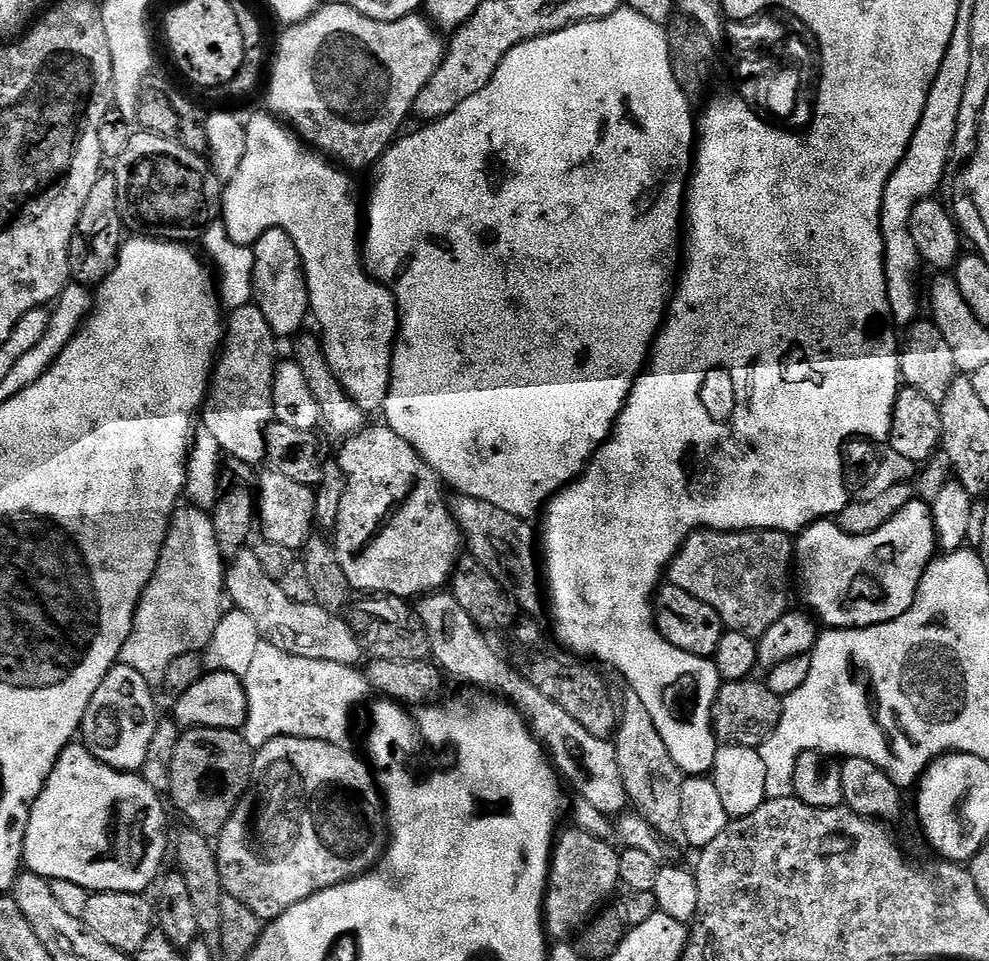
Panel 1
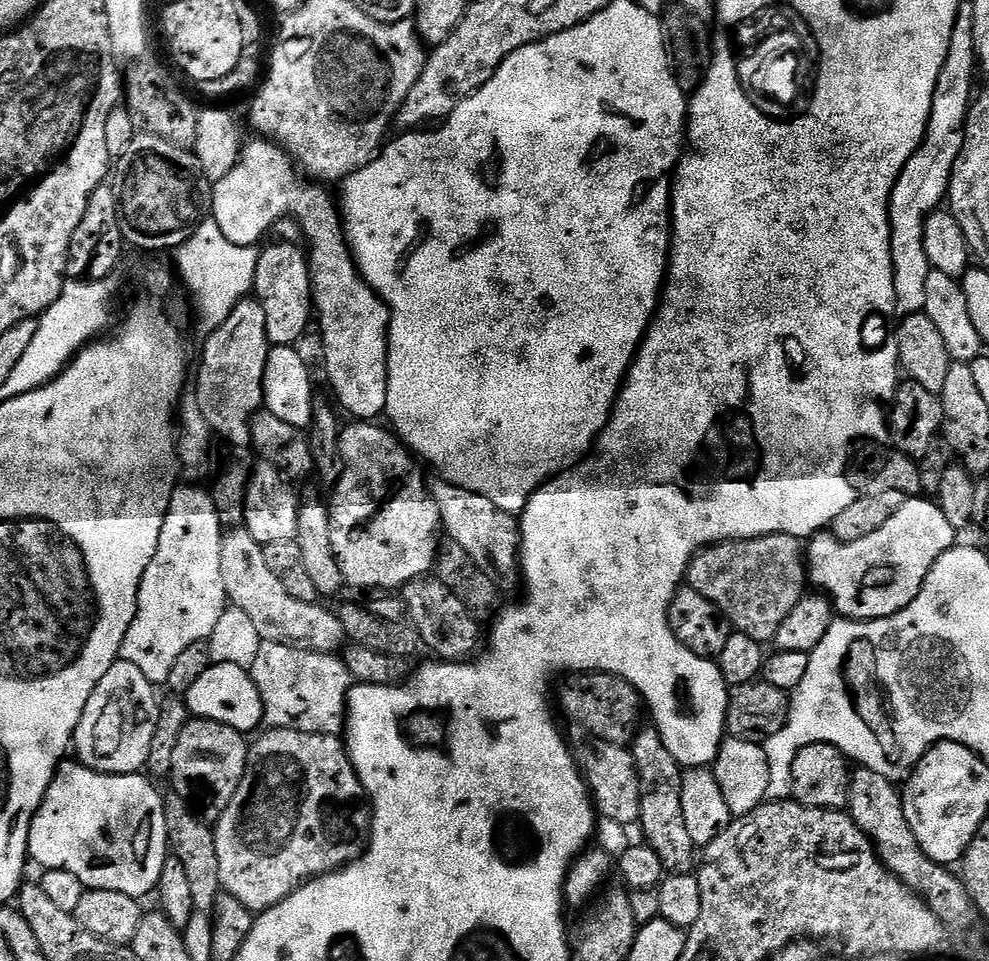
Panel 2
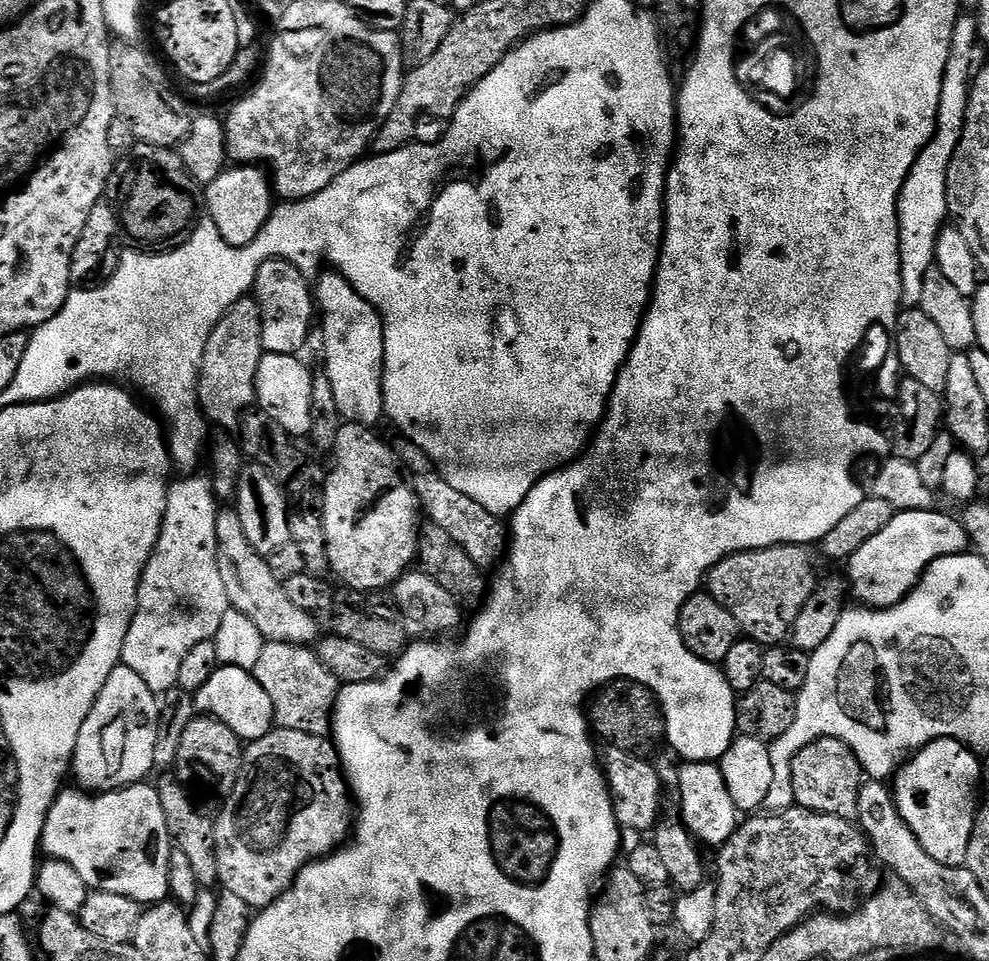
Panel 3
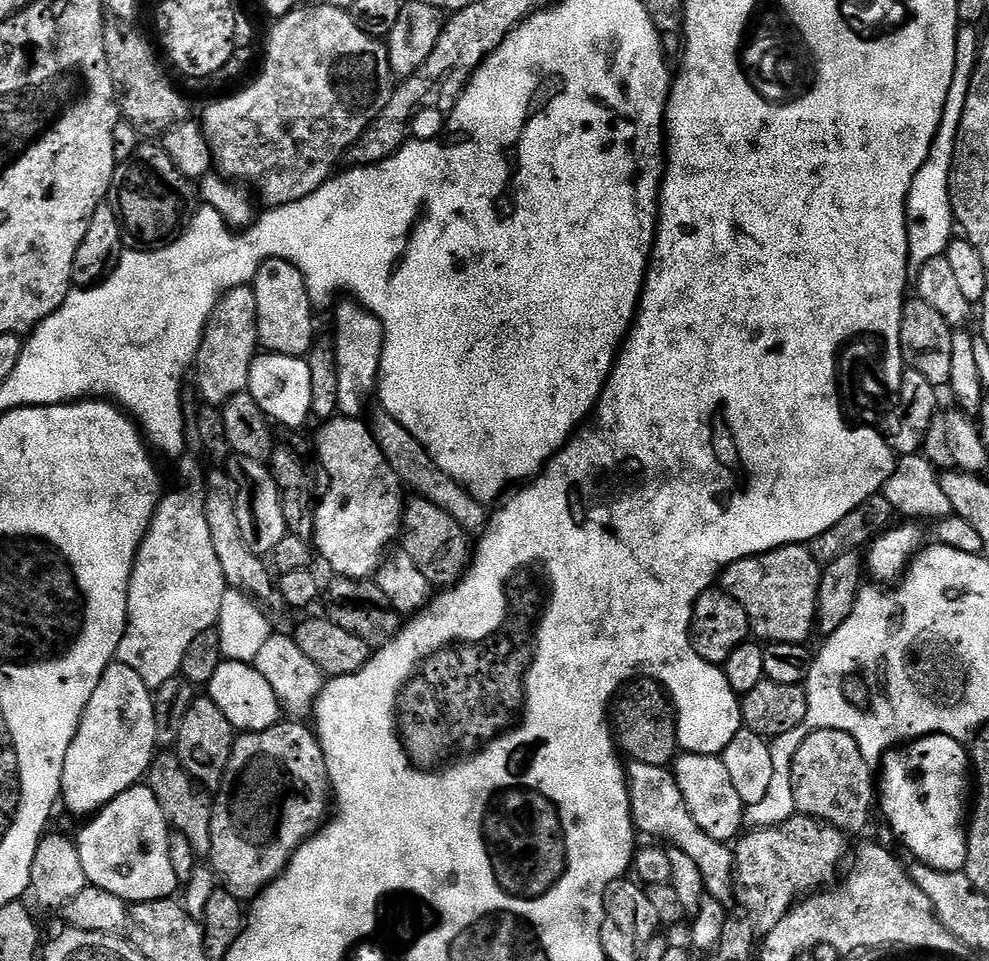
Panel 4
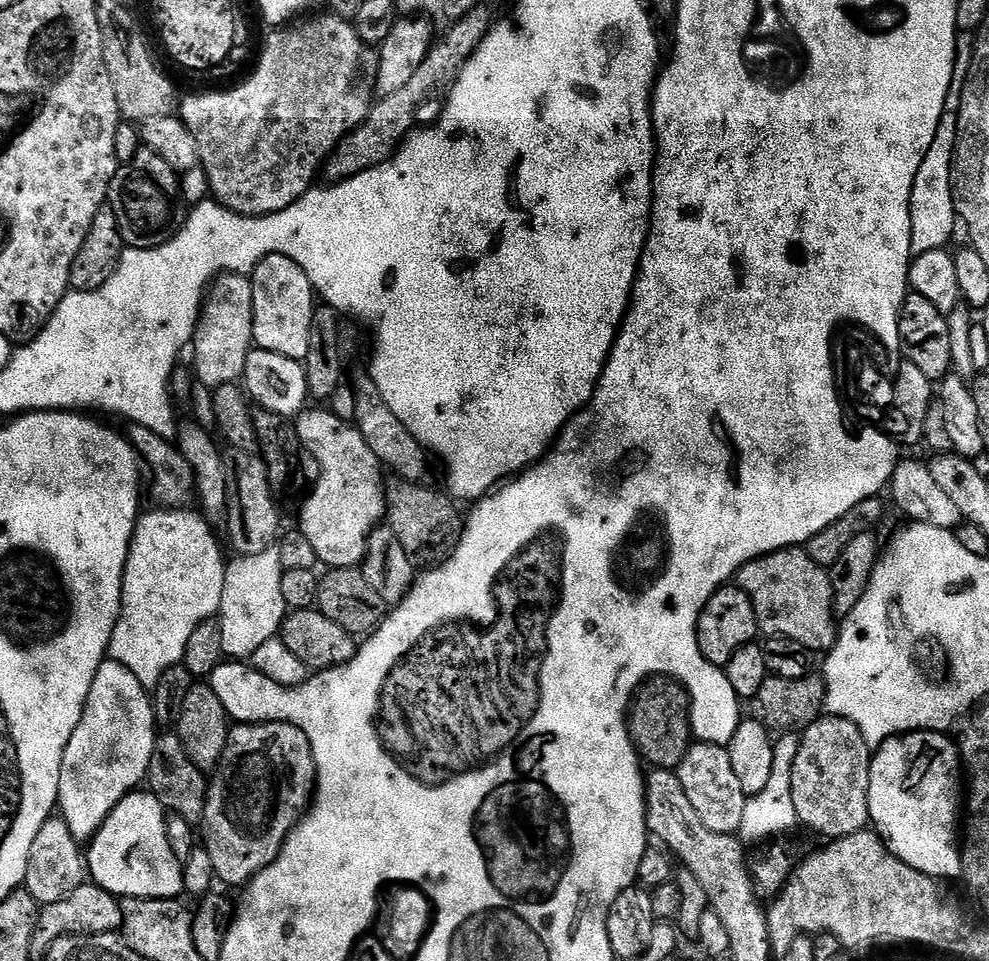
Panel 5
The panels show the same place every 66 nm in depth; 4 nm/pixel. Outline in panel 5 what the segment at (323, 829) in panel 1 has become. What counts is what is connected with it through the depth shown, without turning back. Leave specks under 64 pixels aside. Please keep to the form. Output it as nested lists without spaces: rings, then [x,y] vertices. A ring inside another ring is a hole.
[[[282,722],[229,727],[226,748],[210,773],[204,819],[198,825],[217,881],[244,886],[254,879],[308,811],[315,790],[314,754],[300,728]]]

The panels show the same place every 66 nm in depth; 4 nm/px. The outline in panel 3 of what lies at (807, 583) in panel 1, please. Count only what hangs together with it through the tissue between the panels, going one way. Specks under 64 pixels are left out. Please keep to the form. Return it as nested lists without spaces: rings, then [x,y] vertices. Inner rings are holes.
[[[914,510],[913,512],[897,511],[896,516],[886,526],[886,530],[878,530],[866,546],[862,546],[846,561],[846,579],[850,585],[850,592],[853,597],[856,596],[861,605],[869,608],[893,608],[898,602],[902,602],[908,597],[920,577],[924,575],[926,569],[938,558],[943,556],[959,556],[967,553],[970,548],[968,531],[964,529],[963,523],[952,516],[947,516],[944,512],[937,510]]]

